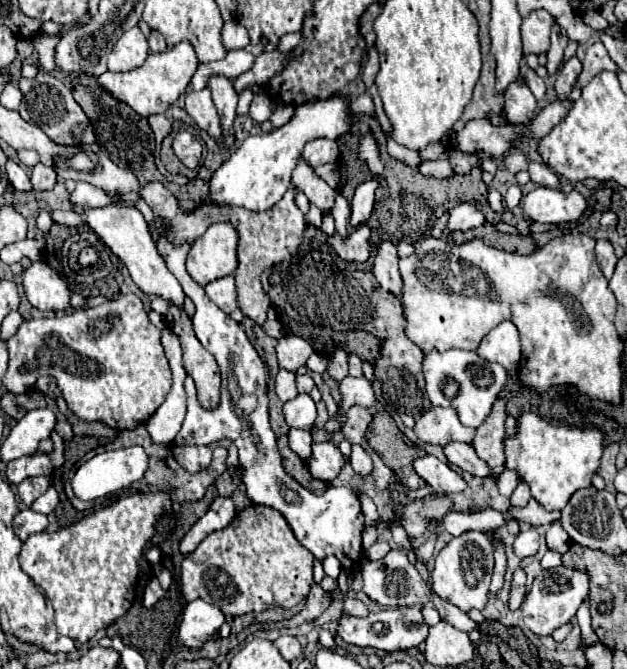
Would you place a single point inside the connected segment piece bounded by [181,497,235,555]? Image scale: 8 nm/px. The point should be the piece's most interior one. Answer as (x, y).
(221, 512)

